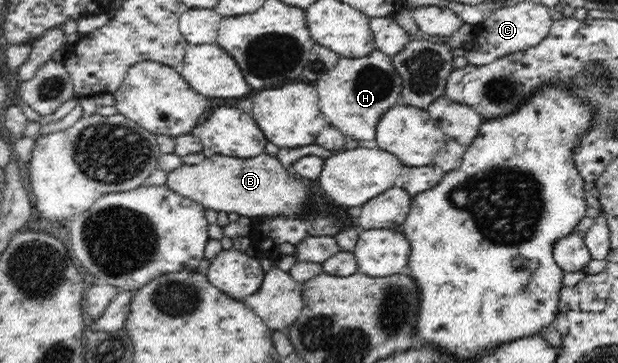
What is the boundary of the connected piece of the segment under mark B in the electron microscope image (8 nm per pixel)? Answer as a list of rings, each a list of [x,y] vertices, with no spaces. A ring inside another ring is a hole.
[[[262,152],[256,157],[228,157],[220,154],[205,157],[197,165],[184,164],[168,172],[165,183],[182,197],[197,201],[202,207],[227,214],[236,213],[244,220],[254,217],[300,216],[305,213],[308,188],[291,169]]]

